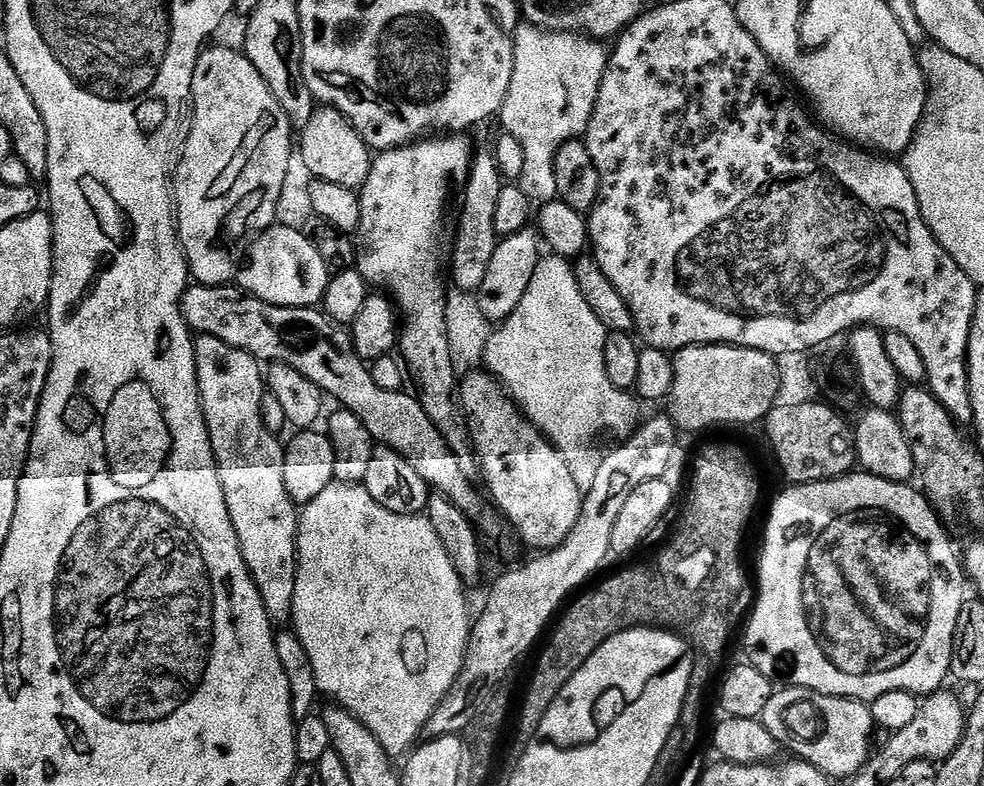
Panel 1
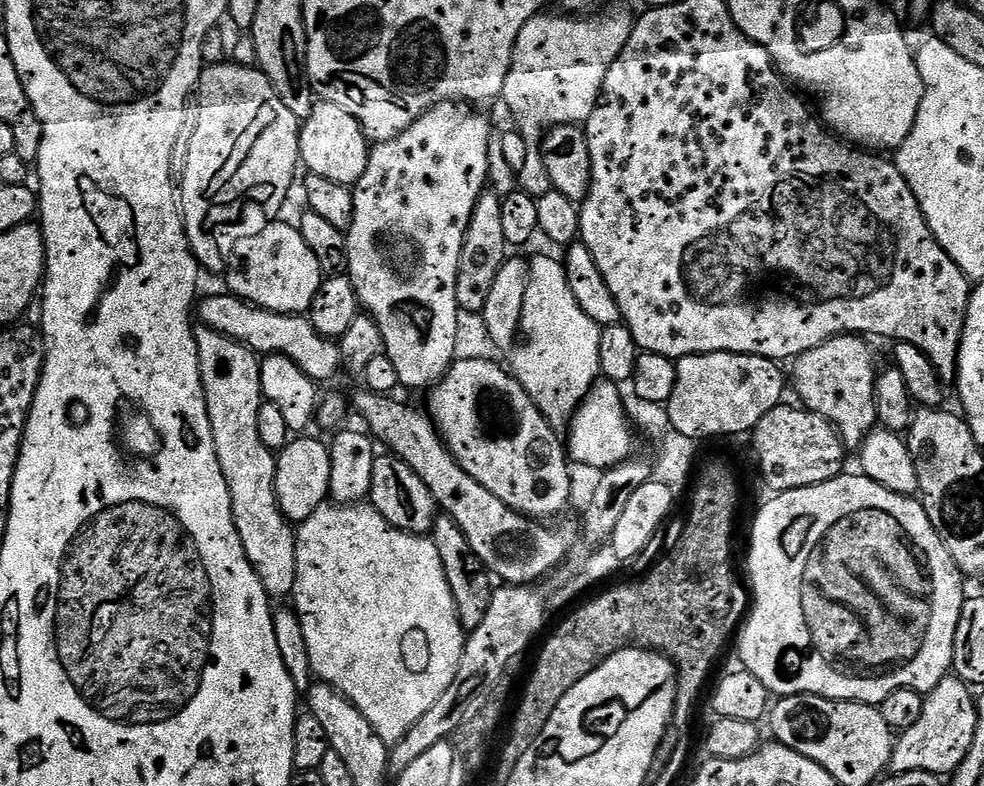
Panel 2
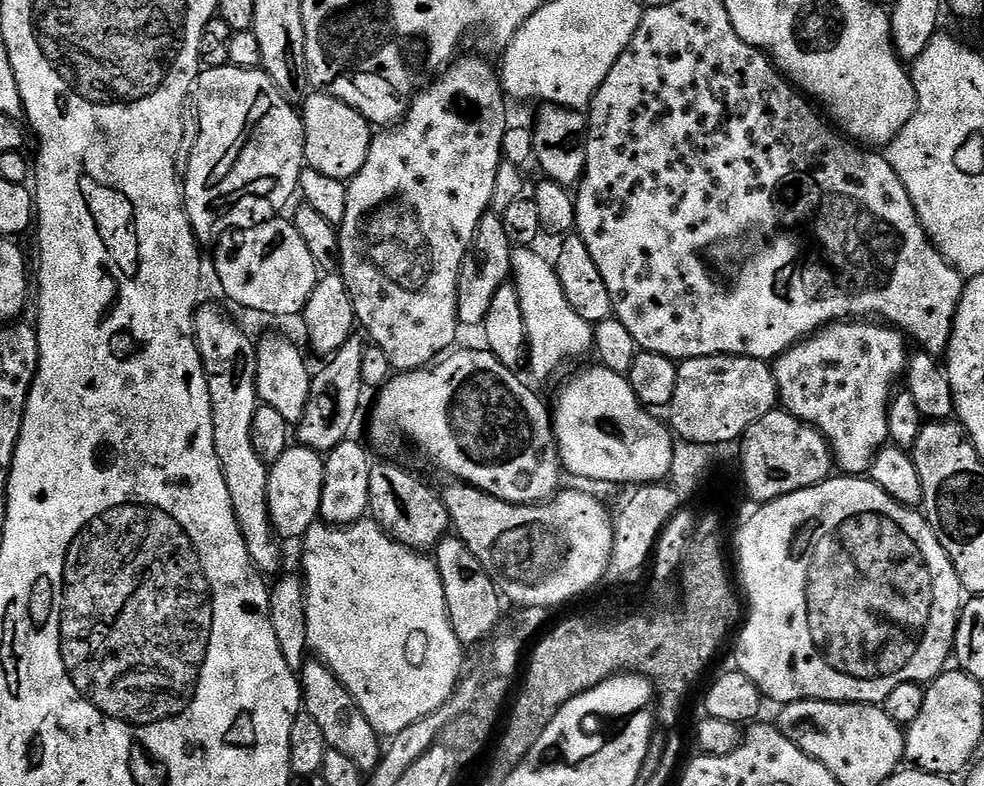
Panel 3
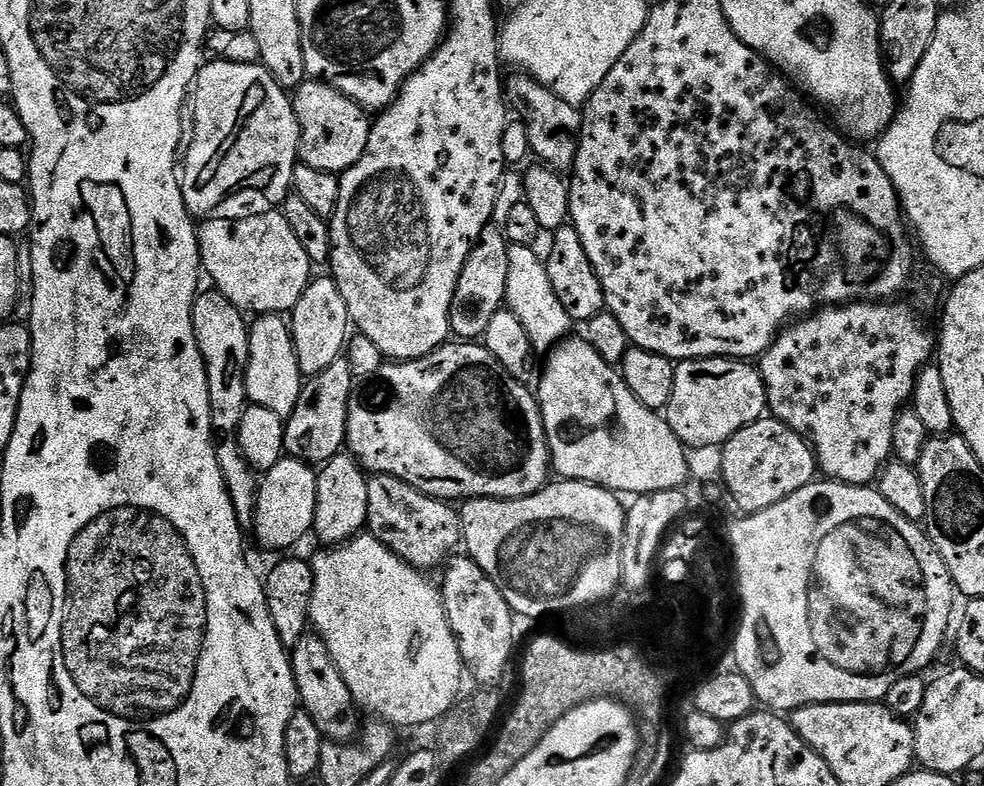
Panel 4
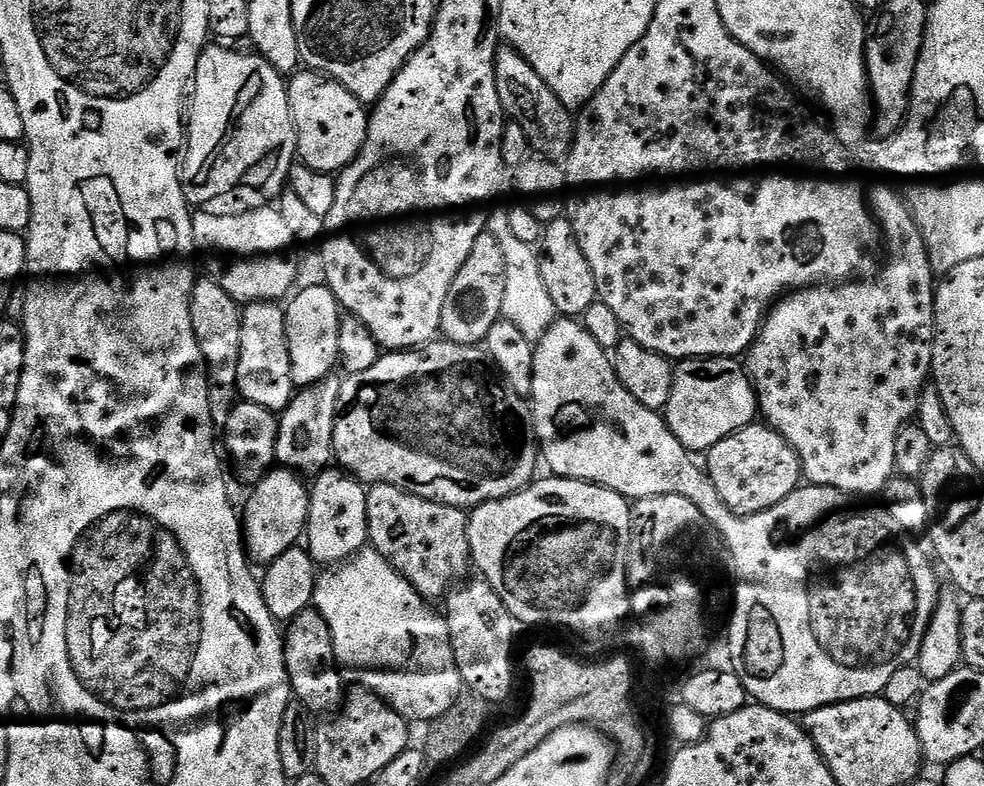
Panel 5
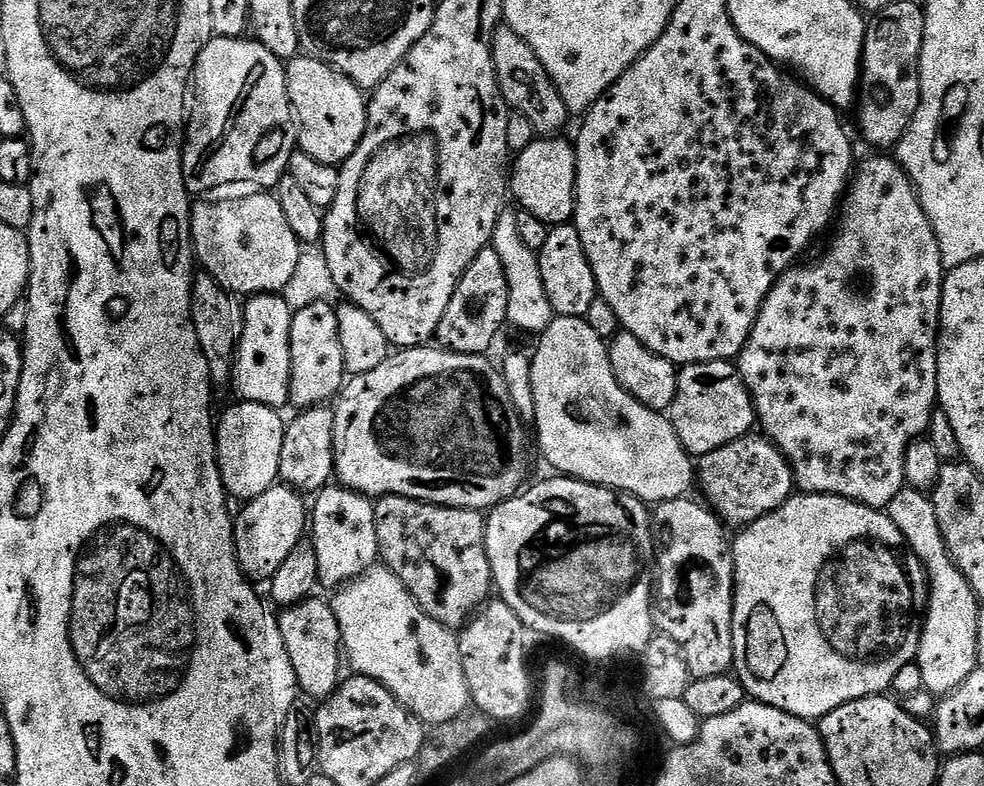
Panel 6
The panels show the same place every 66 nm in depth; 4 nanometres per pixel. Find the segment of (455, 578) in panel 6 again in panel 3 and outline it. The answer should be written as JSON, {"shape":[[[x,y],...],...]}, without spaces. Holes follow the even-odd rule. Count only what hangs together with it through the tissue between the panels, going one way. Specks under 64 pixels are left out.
{"shape":[[[373,463],[370,470],[370,498],[368,499],[371,519],[402,546],[417,550],[432,550],[449,535],[450,521],[443,499],[432,493],[428,484],[423,484],[412,472],[396,464]]]}

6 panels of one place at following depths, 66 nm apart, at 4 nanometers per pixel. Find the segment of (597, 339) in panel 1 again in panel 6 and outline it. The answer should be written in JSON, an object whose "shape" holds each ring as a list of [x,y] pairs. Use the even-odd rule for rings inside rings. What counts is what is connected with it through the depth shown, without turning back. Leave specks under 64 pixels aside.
{"shape":[[[515,211],[501,212],[492,231],[490,247],[496,252],[498,262],[504,271],[504,281],[508,287],[507,323],[521,328],[524,332],[533,332],[533,334],[544,332],[550,326],[554,313],[546,298],[546,290],[542,286],[542,274],[538,270],[536,262],[537,253],[531,252],[518,235]]]}

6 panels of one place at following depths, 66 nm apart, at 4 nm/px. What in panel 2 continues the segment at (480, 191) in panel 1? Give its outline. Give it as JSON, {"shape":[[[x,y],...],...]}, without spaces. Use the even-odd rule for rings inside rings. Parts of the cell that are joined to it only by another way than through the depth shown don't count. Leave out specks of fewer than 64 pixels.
{"shape":[[[485,190],[474,206],[462,246],[462,258],[458,258],[456,301],[461,312],[483,313],[486,297],[494,286],[494,278],[498,278],[498,270],[502,270],[508,247],[506,234],[502,234],[502,199],[491,190]]]}

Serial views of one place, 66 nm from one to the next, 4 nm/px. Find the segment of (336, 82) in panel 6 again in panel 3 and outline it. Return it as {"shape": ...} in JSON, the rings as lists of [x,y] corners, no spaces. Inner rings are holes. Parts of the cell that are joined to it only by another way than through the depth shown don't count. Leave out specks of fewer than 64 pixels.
{"shape":[[[313,91],[304,97],[302,119],[307,167],[318,170],[318,174],[347,182],[358,174],[358,170],[362,170],[362,166],[366,166],[374,128],[365,116],[358,114],[358,110],[346,106],[346,102],[334,98],[329,92]]]}

